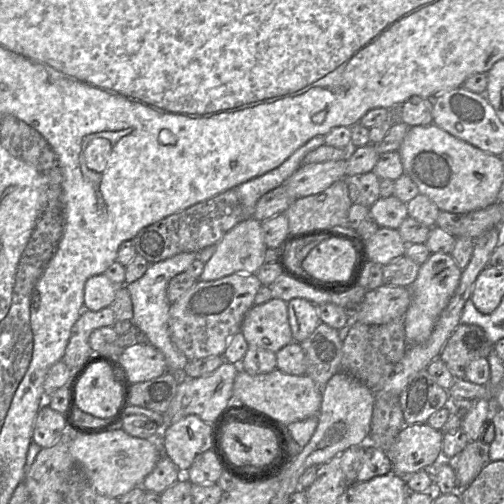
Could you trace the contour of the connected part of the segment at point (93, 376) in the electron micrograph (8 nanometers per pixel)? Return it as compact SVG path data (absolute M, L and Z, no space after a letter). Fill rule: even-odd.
M105 362L93 364L76 387L76 403L82 411L95 417L108 418L115 414L121 398L121 388L112 378Z

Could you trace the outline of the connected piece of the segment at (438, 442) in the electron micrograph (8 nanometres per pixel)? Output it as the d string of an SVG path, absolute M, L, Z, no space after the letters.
M427 423L406 425L386 453L393 465L393 473L407 478L421 470L433 469L442 460L443 435L441 430L436 430Z

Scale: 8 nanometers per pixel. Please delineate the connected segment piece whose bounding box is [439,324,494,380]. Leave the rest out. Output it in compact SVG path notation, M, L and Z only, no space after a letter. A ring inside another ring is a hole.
M460 324L445 343L439 358L445 363L451 374L458 380L465 379L469 364L478 358L486 358L494 350L484 330L477 325Z

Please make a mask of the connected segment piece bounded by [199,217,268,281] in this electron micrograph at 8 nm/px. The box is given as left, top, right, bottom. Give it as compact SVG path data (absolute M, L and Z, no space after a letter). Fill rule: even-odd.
M254 217L248 218L216 244L216 251L204 264L199 280L218 280L234 273L256 273L265 263L267 248L262 222Z

